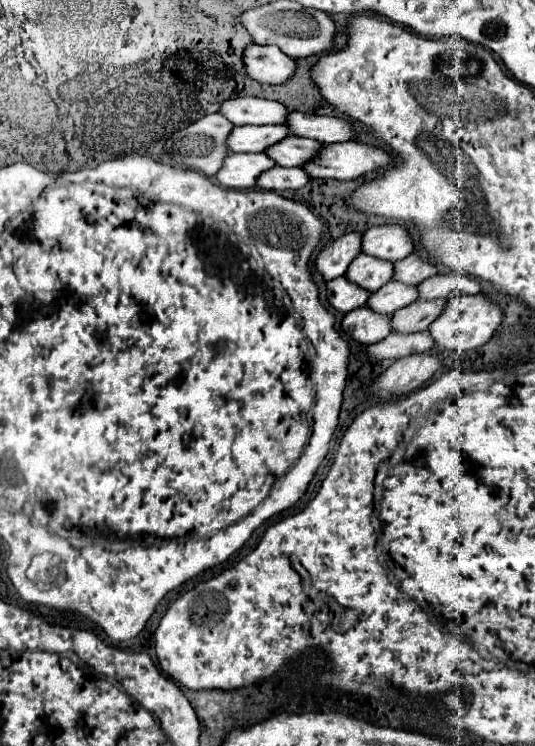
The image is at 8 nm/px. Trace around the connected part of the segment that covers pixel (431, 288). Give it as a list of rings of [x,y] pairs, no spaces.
[[[435,274],[433,278],[427,278],[417,286],[419,300],[449,300],[455,296],[467,296],[467,294],[479,294],[481,286],[473,278],[459,276],[459,274]]]

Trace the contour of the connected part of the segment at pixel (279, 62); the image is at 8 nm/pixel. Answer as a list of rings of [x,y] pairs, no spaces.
[[[247,46],[243,64],[251,78],[267,84],[283,84],[295,72],[295,60],[283,54],[277,46]]]

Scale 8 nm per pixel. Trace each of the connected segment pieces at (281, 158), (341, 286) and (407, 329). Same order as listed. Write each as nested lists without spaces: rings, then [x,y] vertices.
[[[287,136],[287,138],[271,144],[265,150],[265,154],[269,154],[269,158],[273,158],[277,166],[303,166],[317,154],[319,148],[321,148],[321,144],[315,140]]]
[[[335,278],[325,284],[327,286],[327,302],[337,310],[337,312],[351,312],[355,308],[365,306],[369,292],[361,290],[357,284],[349,284],[347,278]]]
[[[413,302],[391,314],[391,330],[399,334],[423,332],[429,328],[429,322],[441,314],[445,302]]]

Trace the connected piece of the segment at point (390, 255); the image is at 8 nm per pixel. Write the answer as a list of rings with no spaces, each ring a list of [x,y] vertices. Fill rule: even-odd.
[[[373,226],[361,238],[361,252],[373,258],[397,262],[413,252],[413,240],[401,226]]]

